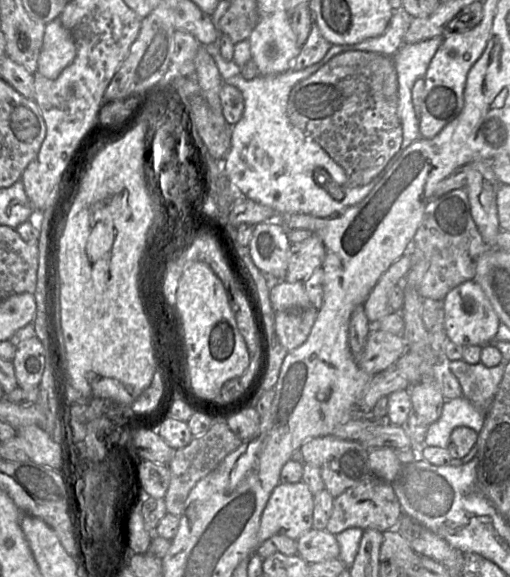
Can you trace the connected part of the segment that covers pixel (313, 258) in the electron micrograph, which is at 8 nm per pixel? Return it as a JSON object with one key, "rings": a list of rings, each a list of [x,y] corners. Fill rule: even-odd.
{"rings":[[[313,234],[309,238],[290,246],[288,268],[283,280],[265,274],[269,289],[280,282],[294,283],[307,280],[311,274],[322,266],[326,250],[321,238]]]}

